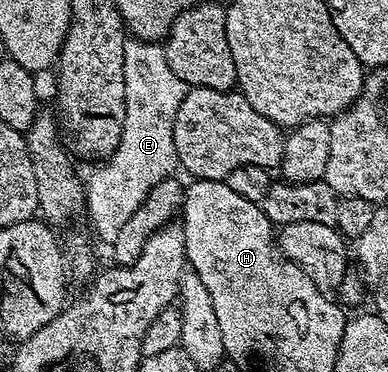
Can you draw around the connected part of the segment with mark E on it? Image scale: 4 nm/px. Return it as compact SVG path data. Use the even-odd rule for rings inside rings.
M135 37L124 45L124 76L128 108L120 144L86 179L86 216L104 245L118 241L118 229L122 229L134 209L146 201L146 193L150 193L158 181L175 176L178 171L172 119L178 105L182 105L186 84L170 69L159 42Z

